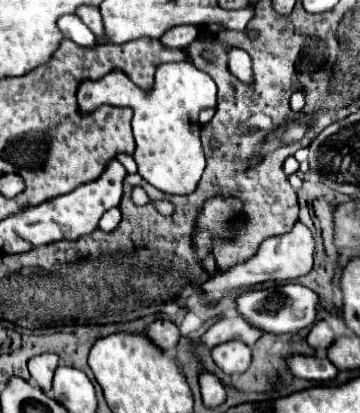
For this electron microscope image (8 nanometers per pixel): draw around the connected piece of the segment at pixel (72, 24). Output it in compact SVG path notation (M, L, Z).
M62 16L60 18L60 30L64 32L64 36L68 40L76 42L82 48L90 48L96 44L96 36L78 16Z

